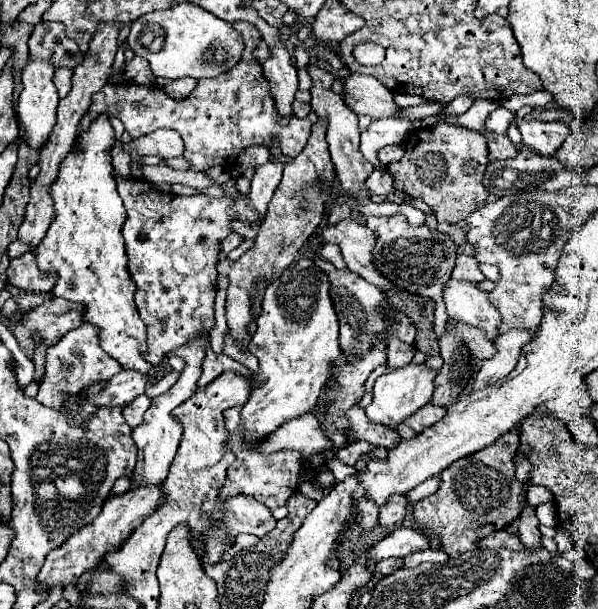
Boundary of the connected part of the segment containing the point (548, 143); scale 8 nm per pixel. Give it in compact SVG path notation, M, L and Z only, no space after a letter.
M520 121L518 129L522 133L524 145L540 155L554 155L570 135L570 125L562 121Z

